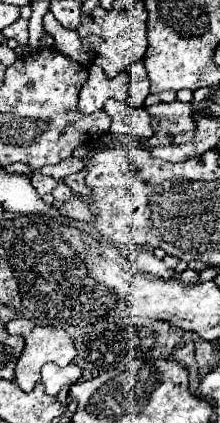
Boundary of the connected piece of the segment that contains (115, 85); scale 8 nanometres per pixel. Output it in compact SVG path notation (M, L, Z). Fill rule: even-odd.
M91 64L89 78L79 94L79 110L83 114L93 114L101 110L109 98L127 100L127 84L129 84L129 74L125 70L121 70L115 78L107 78L101 72L101 68Z

